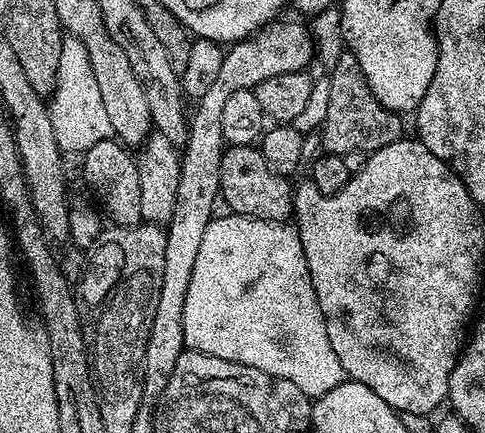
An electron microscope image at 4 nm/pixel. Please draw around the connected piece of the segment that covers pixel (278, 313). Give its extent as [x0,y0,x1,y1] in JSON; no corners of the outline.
[182,212,340,399]

